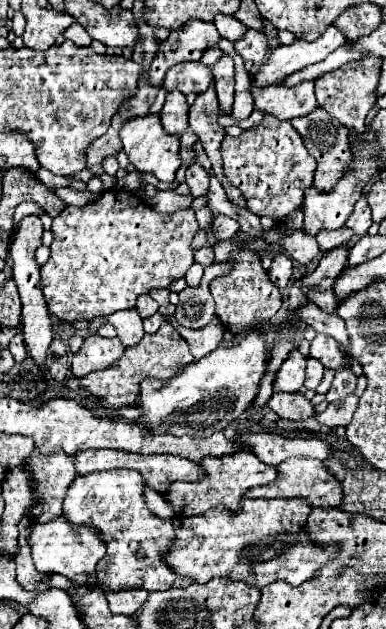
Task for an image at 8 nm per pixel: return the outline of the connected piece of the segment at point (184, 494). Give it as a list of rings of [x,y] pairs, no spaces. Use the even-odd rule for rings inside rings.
[[[241,450],[223,458],[203,458],[199,462],[203,468],[203,476],[197,482],[173,482],[167,492],[163,494],[165,502],[175,510],[177,516],[199,516],[205,514],[209,508],[223,504],[227,510],[237,510],[243,494],[255,486],[269,484],[277,478],[277,468],[263,464],[253,452]]]

